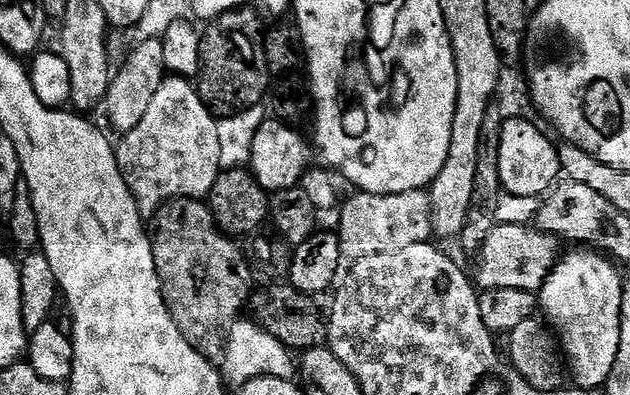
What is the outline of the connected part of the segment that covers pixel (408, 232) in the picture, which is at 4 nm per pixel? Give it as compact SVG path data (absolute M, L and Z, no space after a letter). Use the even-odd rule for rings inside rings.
M358 191L349 201L340 205L341 221L335 231L341 243L341 255L346 261L361 260L371 254L387 254L391 250L403 250L403 246L424 244L433 232L431 205L424 191L403 194L371 194ZM389 220L401 220L401 244L389 244Z

